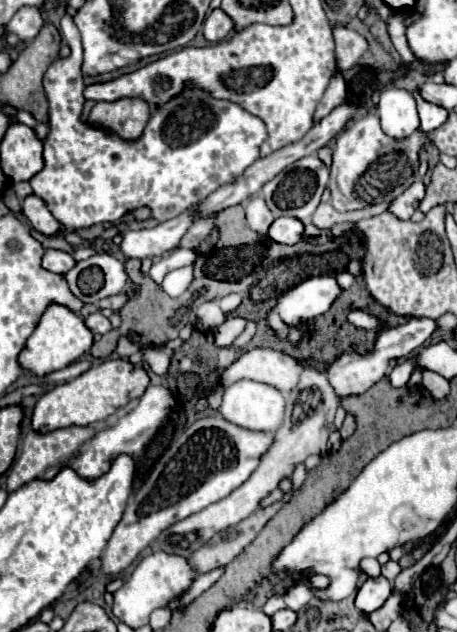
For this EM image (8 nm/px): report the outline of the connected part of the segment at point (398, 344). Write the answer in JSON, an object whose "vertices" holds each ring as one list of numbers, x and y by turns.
{"vertices":[[408,318,408,322,404,326,398,328,390,328,384,330,378,336,376,346,366,352,366,354,358,354,358,352,344,352,342,356,338,356,328,368,326,368,326,376,330,386,334,388,336,396,346,398,346,396,354,396,354,394,364,394,368,388,372,388,380,378,386,376,388,372,388,362,392,358,406,358,414,348,422,346,432,332,436,330,436,322,432,318]]}

